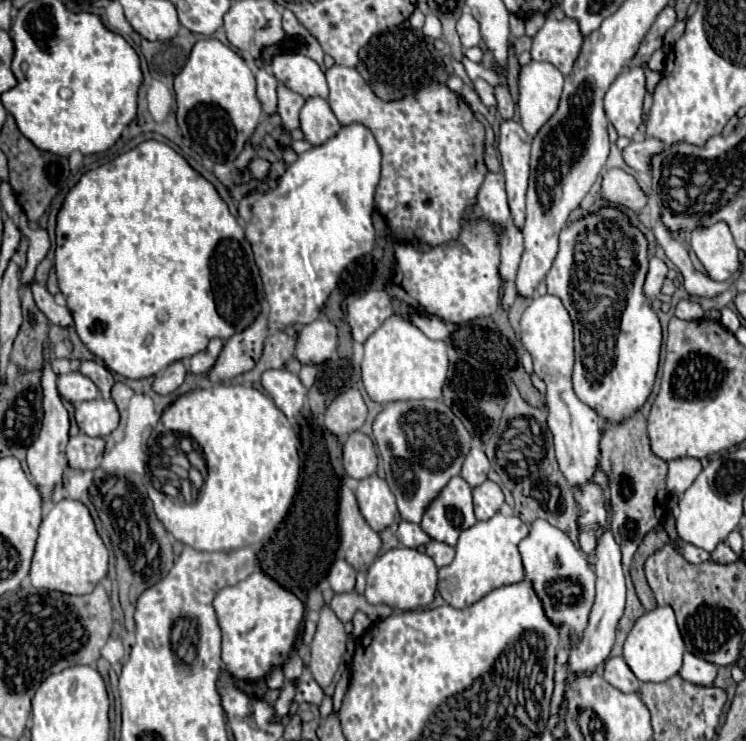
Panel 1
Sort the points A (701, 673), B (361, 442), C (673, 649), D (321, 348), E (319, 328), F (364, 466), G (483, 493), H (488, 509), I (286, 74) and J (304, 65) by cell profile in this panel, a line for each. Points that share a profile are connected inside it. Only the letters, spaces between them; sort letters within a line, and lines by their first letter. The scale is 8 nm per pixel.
A
B F
C
D E
G H
I J

